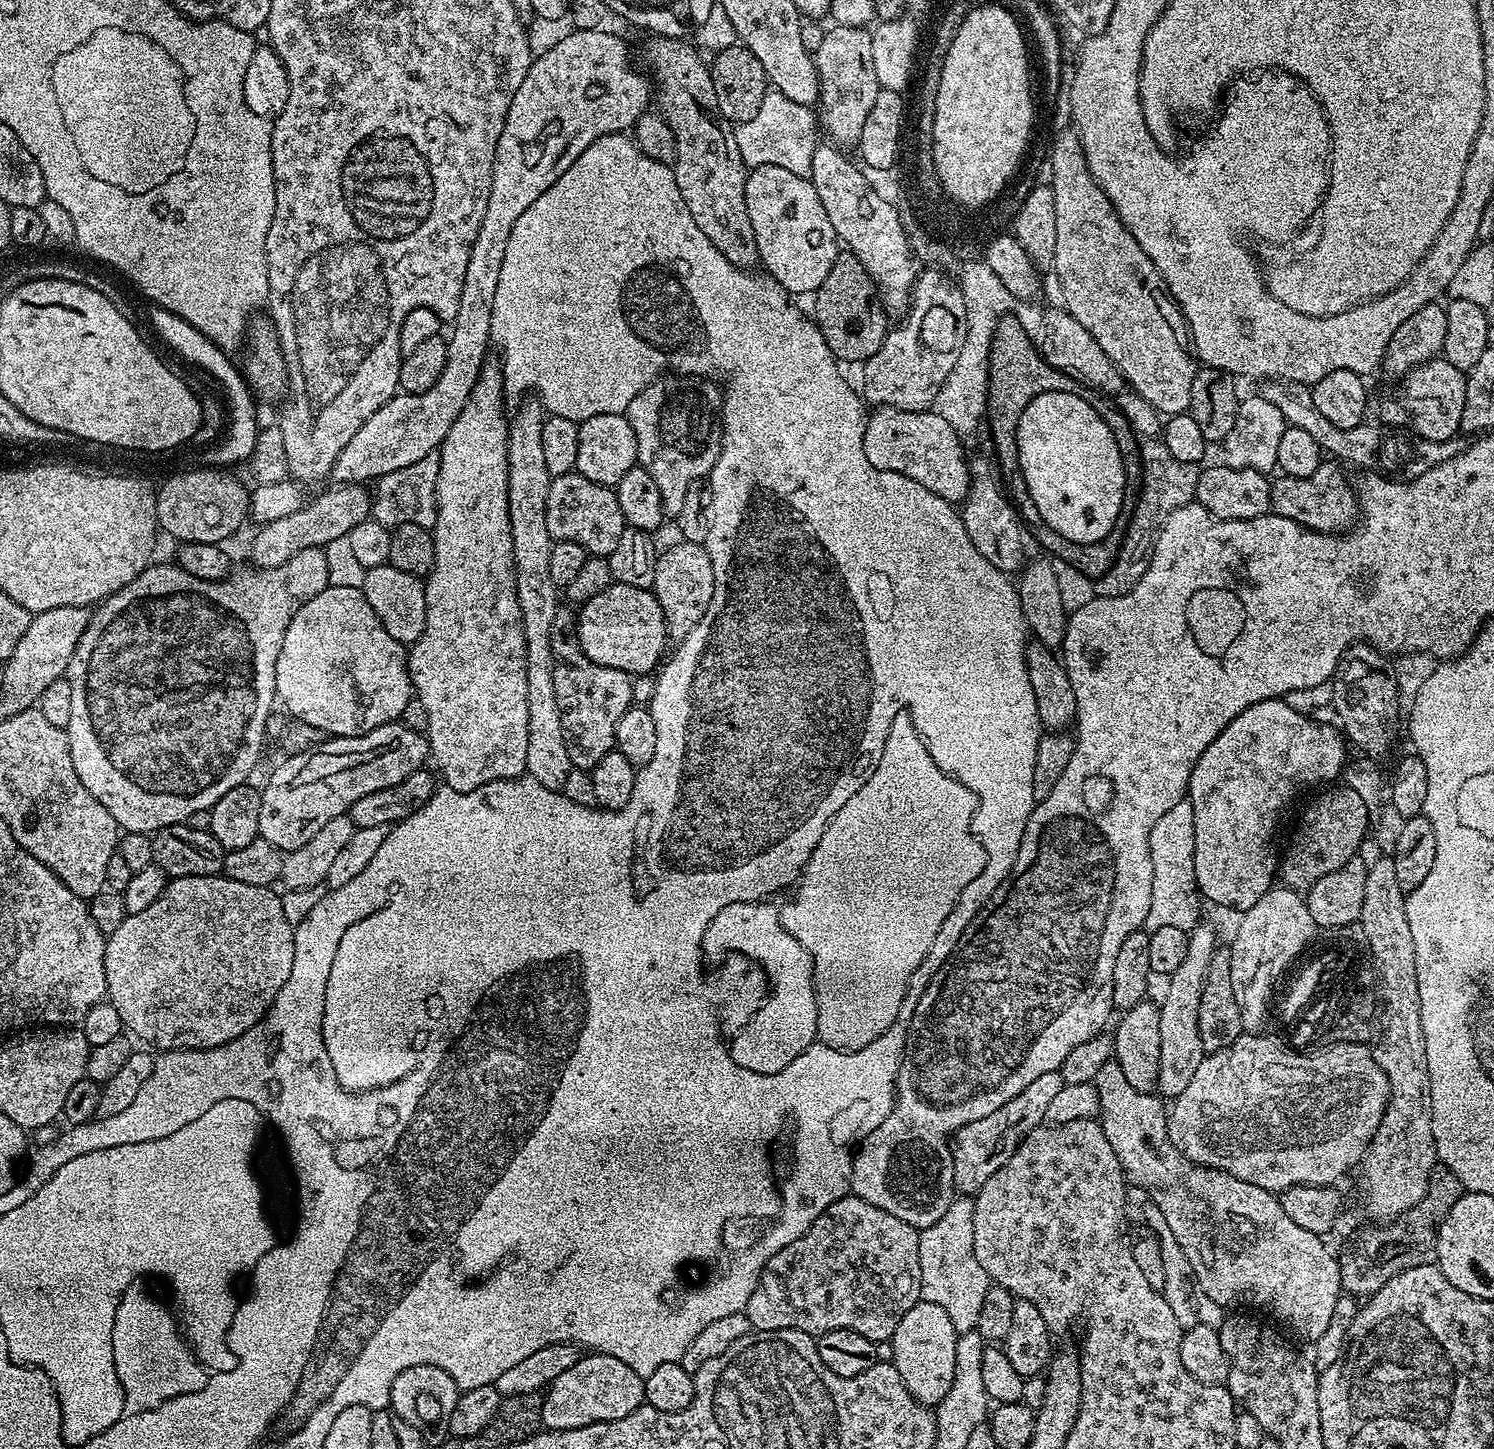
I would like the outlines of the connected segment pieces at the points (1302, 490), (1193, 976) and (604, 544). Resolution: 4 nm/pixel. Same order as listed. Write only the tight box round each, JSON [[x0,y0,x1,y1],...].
[[1270,462,1358,534],[1160,922,1218,1092],[546,470,624,558]]

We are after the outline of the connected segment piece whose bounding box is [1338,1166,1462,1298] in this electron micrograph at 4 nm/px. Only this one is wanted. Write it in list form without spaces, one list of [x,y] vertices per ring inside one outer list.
[[[1438,1166],[1430,1174],[1430,1182],[1422,1202],[1410,1206],[1410,1210],[1401,1213],[1394,1219],[1381,1223],[1379,1226],[1368,1226],[1357,1234],[1353,1240],[1348,1240],[1344,1244],[1344,1249],[1339,1249],[1338,1259],[1340,1261],[1340,1286],[1349,1296],[1357,1298],[1367,1298],[1373,1296],[1394,1274],[1402,1274],[1402,1270],[1414,1270],[1414,1266],[1426,1266],[1427,1264],[1436,1264],[1436,1239],[1440,1233],[1440,1224],[1450,1214],[1450,1206],[1458,1202],[1462,1194],[1462,1189],[1458,1178],[1448,1168]]]

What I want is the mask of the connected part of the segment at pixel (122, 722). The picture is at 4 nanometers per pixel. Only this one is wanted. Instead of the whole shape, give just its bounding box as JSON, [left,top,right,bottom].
[66,548,329,834]

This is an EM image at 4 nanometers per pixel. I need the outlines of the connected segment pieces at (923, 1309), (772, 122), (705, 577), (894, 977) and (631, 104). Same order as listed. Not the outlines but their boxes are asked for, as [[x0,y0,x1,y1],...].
[[891,1298,957,1406],[735,90,818,177],[651,543,714,642],[779,722,986,1052],[330,28,654,485]]

